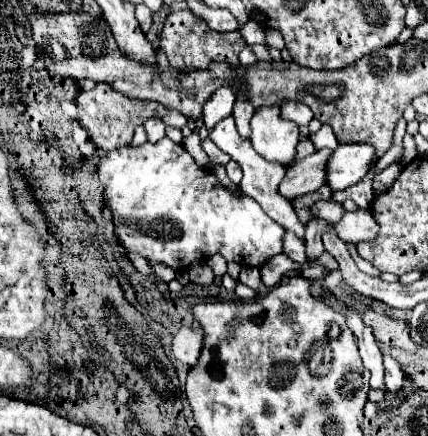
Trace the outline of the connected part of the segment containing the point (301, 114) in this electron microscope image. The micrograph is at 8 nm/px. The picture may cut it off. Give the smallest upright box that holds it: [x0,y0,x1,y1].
[281,103,313,125]

